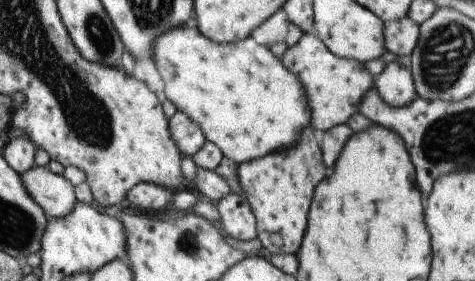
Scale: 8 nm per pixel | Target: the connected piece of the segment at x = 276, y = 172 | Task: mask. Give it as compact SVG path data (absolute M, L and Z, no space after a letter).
M307 131L307 139L295 151L281 151L279 155L265 155L263 159L251 159L236 164L237 181L256 221L256 237L271 255L293 254L299 251L305 227L309 201L317 183L325 177L319 147L313 133Z

